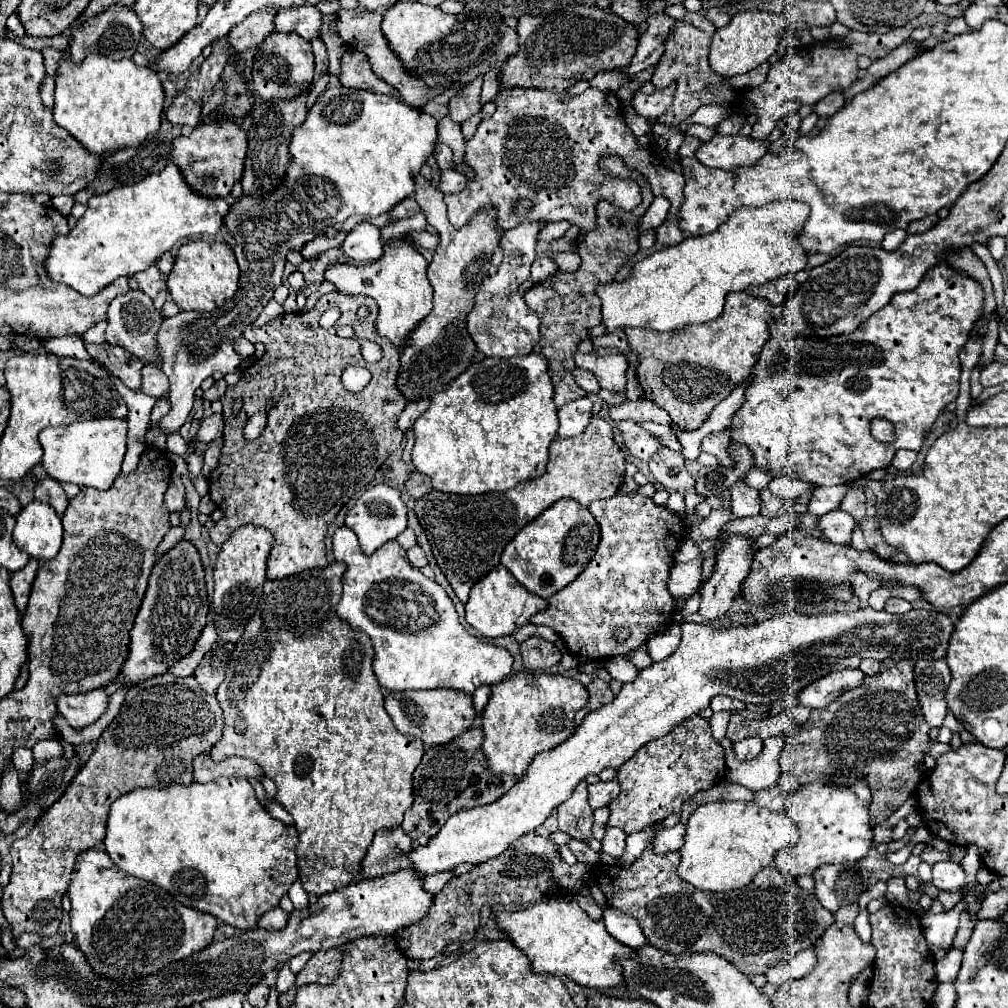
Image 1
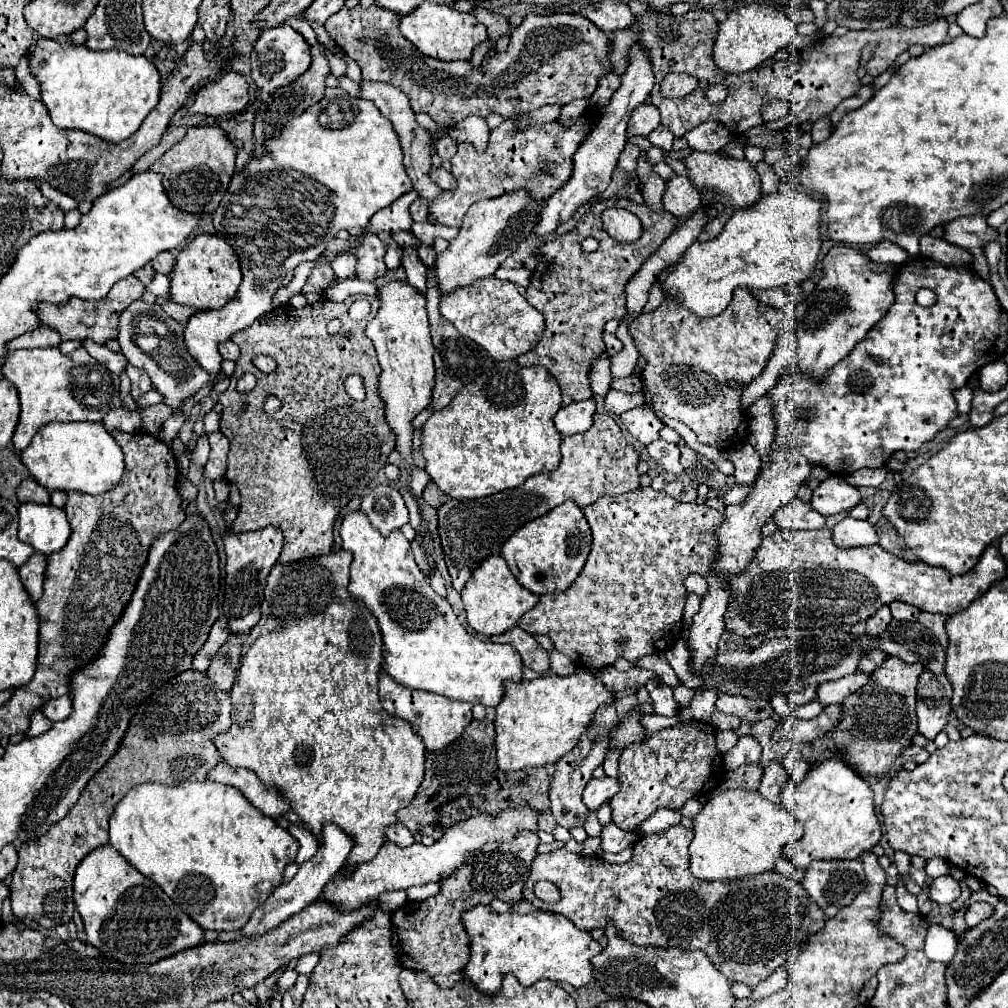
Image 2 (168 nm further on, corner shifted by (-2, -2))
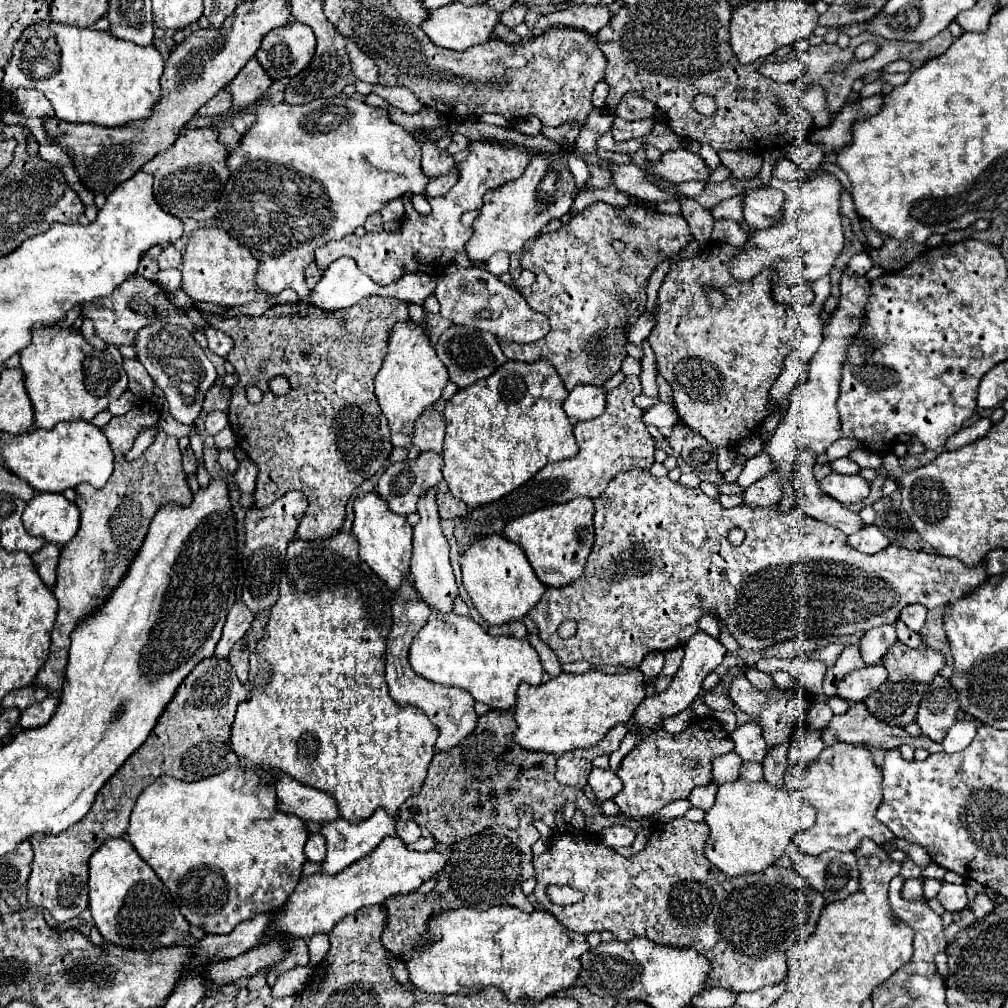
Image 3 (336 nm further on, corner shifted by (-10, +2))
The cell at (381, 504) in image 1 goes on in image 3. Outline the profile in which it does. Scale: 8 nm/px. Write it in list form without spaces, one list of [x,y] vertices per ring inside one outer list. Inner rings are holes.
[[[422,450],[410,466],[410,460],[396,462],[386,468],[386,472],[378,480],[378,494],[388,502],[392,512],[396,514],[412,514],[416,512],[416,502],[420,500],[420,494],[426,494],[432,486],[436,486],[442,480],[442,456],[432,450]]]

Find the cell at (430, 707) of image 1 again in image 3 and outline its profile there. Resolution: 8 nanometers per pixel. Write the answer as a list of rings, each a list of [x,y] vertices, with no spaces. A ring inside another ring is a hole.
[[[404,580],[402,588],[394,592],[394,614],[396,616],[392,616],[392,630],[386,638],[386,682],[390,688],[390,696],[402,706],[412,704],[412,706],[420,708],[440,732],[440,736],[436,740],[436,750],[440,750],[440,752],[450,750],[462,738],[466,738],[478,724],[478,714],[474,712],[472,694],[468,694],[460,688],[448,688],[448,686],[440,686],[436,682],[424,680],[422,676],[416,676],[416,672],[408,664],[408,648],[410,648],[414,636],[420,632],[420,628],[428,622],[428,616],[430,616],[430,608],[420,600],[420,596],[414,590],[410,580]]]

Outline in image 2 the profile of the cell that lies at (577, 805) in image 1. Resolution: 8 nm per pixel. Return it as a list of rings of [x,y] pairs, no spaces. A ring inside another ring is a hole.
[[[602,704],[596,710],[596,716],[592,720],[592,724],[586,728],[584,736],[580,738],[580,744],[576,744],[576,748],[572,752],[568,752],[568,756],[564,756],[562,760],[556,762],[556,772],[550,784],[550,810],[556,818],[556,822],[564,828],[576,828],[576,826],[584,826],[586,816],[588,816],[588,806],[582,802],[582,792],[588,784],[588,780],[592,778],[592,770],[596,766],[600,766],[608,754],[608,742],[610,742],[610,728],[618,722],[618,714],[614,704]]]

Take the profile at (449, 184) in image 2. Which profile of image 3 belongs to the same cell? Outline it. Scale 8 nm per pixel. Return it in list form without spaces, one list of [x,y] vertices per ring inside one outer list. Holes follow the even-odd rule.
[[[422,138],[420,140],[420,150],[422,150],[422,170],[424,174],[428,174],[430,178],[448,174],[454,166],[454,158],[446,152],[440,150],[436,146],[436,140],[430,138]]]

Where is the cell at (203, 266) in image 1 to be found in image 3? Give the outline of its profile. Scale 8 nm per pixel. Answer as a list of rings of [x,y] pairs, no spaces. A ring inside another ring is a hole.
[[[196,228],[186,244],[182,262],[182,290],[194,302],[216,302],[224,306],[250,304],[264,298],[264,292],[256,288],[256,258],[244,244],[228,236],[222,228]]]

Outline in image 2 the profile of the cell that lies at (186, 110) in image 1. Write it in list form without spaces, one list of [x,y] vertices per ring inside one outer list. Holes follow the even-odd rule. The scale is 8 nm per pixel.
[[[228,72],[216,82],[204,86],[198,94],[192,106],[186,108],[186,116],[224,116],[224,114],[236,114],[244,110],[248,104],[248,84],[246,80],[236,74]]]

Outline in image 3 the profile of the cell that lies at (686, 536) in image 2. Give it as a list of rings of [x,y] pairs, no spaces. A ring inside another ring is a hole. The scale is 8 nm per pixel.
[[[632,468],[628,472],[620,472],[616,474],[610,484],[606,486],[606,490],[594,498],[594,546],[592,552],[586,560],[586,568],[584,574],[574,580],[568,586],[562,588],[546,588],[544,596],[538,600],[538,604],[528,612],[528,616],[536,622],[538,626],[538,636],[540,640],[554,650],[554,654],[558,656],[558,662],[566,664],[566,662],[590,662],[590,664],[602,664],[602,666],[626,666],[626,668],[638,668],[642,658],[652,652],[666,652],[666,650],[674,650],[674,648],[682,648],[700,628],[698,628],[698,620],[700,616],[704,616],[704,612],[712,614],[714,618],[720,618],[730,636],[746,650],[764,650],[772,644],[778,642],[786,642],[790,638],[818,638],[818,636],[850,636],[850,634],[858,634],[858,632],[866,632],[870,628],[882,626],[882,624],[894,624],[902,612],[904,606],[908,604],[922,604],[926,608],[938,608],[938,606],[946,606],[952,604],[954,600],[964,598],[966,594],[970,594],[972,590],[976,590],[984,580],[986,580],[986,570],[984,564],[980,566],[964,566],[960,560],[956,558],[946,558],[946,556],[938,556],[938,554],[926,554],[922,550],[908,550],[896,544],[890,544],[888,548],[884,548],[882,552],[868,556],[862,554],[858,550],[854,550],[848,544],[846,534],[842,534],[838,528],[832,528],[830,524],[812,520],[812,516],[804,516],[804,512],[800,512],[800,508],[792,506],[788,512],[780,512],[778,508],[748,508],[746,504],[736,506],[736,508],[722,508],[718,498],[710,498],[706,496],[700,488],[684,488],[680,482],[672,482],[668,476],[652,476],[648,470],[642,468]],[[730,528],[744,528],[746,530],[746,538],[740,546],[732,546],[728,542],[728,530]],[[564,620],[574,620],[576,622],[576,634],[570,638],[560,638],[558,636],[558,626]]]

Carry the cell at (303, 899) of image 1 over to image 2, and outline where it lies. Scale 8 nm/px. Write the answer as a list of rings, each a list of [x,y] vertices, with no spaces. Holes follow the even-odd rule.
[[[290,824],[288,832],[290,832],[294,838],[298,838],[298,842],[300,842],[300,850],[298,850],[298,856],[296,856],[296,864],[300,866],[300,864],[304,864],[306,860],[310,860],[310,858],[316,854],[318,842],[316,842],[316,838],[314,838],[306,828],[302,828],[302,826]]]

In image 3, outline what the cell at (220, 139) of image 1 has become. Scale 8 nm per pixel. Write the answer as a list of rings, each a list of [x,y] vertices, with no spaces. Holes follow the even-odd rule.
[[[186,128],[166,152],[156,154],[148,164],[144,164],[142,170],[154,176],[156,200],[164,212],[176,218],[194,218],[202,222],[216,216],[218,198],[230,176],[226,158],[228,148],[218,142],[218,132],[214,128]]]

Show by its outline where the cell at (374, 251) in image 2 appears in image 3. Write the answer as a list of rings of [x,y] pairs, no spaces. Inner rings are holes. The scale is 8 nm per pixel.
[[[470,142],[470,156],[458,164],[460,168],[460,180],[458,184],[446,194],[438,198],[428,198],[432,212],[428,216],[420,216],[414,212],[414,206],[408,196],[402,196],[406,218],[398,232],[366,232],[366,236],[358,238],[354,234],[344,236],[342,240],[332,240],[320,248],[314,250],[314,260],[318,270],[326,270],[330,262],[334,262],[340,256],[350,256],[356,260],[358,268],[370,276],[376,284],[392,284],[400,276],[408,272],[422,272],[428,276],[436,276],[446,268],[446,264],[452,264],[456,254],[466,254],[466,242],[472,238],[472,226],[464,226],[460,222],[460,216],[468,210],[480,208],[480,198],[496,186],[502,186],[508,180],[516,180],[534,152],[500,144],[500,142]]]

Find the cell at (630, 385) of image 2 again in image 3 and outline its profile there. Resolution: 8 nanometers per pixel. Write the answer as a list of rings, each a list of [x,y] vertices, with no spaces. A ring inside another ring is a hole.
[[[626,376],[626,380],[618,388],[608,392],[606,410],[602,416],[588,422],[578,422],[574,426],[574,436],[580,446],[580,452],[574,458],[562,462],[550,462],[534,478],[530,478],[526,484],[522,484],[506,498],[476,508],[476,522],[474,522],[474,514],[468,514],[466,518],[458,520],[456,540],[460,544],[460,550],[470,546],[480,536],[488,536],[492,532],[500,534],[510,520],[526,512],[532,512],[536,508],[568,502],[576,496],[598,498],[618,472],[626,472],[630,468],[648,470],[654,464],[656,448],[654,448],[654,438],[648,434],[642,422],[642,410],[634,404],[634,398],[638,394],[642,394],[642,384],[638,376]]]

